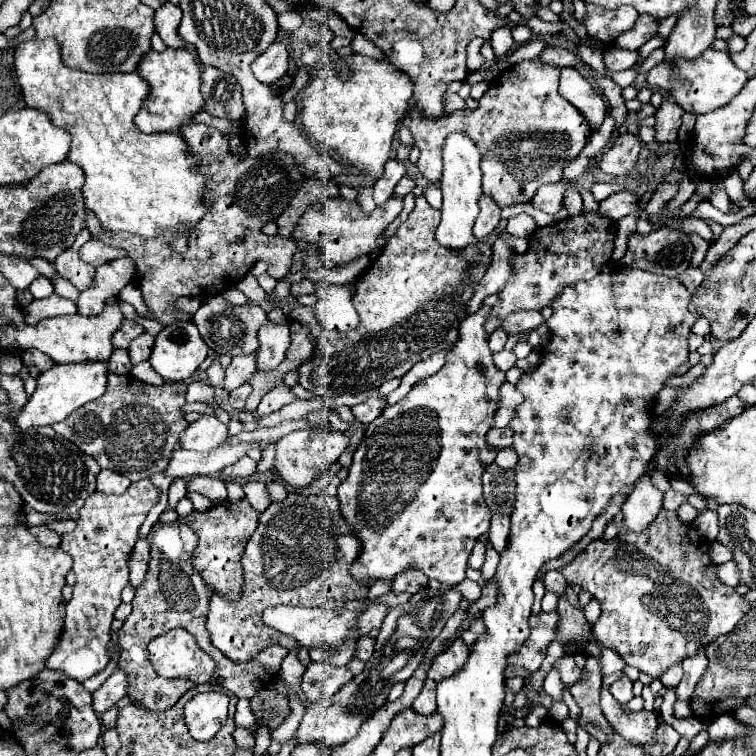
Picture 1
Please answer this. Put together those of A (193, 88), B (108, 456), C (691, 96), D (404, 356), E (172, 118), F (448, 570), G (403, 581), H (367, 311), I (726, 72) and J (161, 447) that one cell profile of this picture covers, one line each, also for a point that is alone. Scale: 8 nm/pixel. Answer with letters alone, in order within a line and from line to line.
A E
B J
C I
D H
F
G

